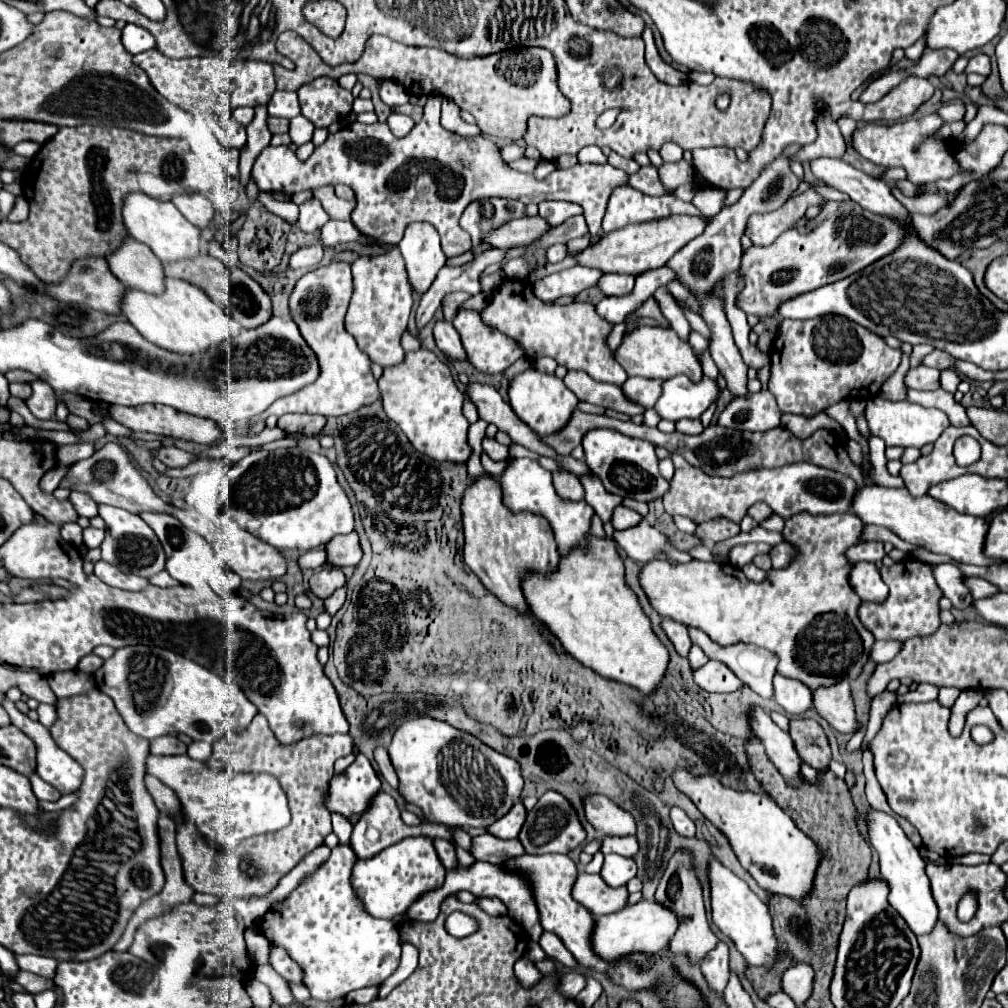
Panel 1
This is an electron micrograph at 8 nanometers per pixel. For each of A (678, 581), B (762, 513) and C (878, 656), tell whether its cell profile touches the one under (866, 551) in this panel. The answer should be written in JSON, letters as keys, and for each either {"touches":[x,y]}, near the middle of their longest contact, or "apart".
{"A":{"touches":[847,548]},"B":"apart","C":"apart"}

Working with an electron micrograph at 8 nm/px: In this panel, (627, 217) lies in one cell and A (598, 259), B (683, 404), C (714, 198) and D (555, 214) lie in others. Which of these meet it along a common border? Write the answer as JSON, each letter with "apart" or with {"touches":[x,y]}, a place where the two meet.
{"A":{"touches":[653,220]},"B":"apart","C":{"touches":[697,208]},"D":"apart"}

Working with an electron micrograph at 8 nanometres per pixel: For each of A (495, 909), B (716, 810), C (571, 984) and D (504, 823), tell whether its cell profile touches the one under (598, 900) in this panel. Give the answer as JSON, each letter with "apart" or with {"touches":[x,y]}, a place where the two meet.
{"A":"apart","B":"apart","C":"apart","D":"apart"}

